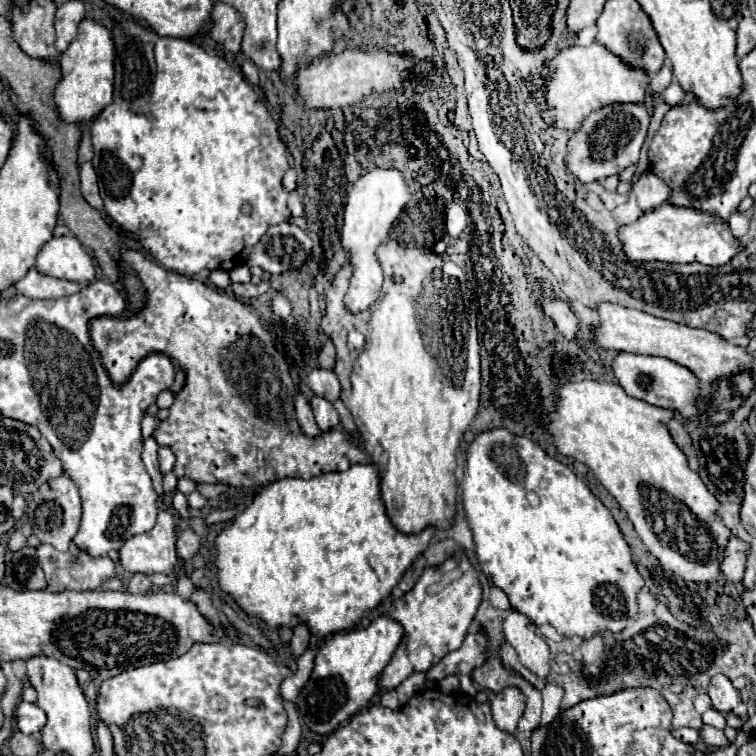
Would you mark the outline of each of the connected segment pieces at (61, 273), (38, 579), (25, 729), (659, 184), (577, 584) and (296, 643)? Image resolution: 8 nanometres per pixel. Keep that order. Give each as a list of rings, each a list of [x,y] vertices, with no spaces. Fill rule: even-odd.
[[[72,235],[52,237],[50,241],[46,241],[38,253],[36,269],[44,275],[78,283],[94,281],[96,273],[92,257],[82,249],[80,241]]]
[[[26,545],[20,551],[12,553],[10,563],[6,565],[6,585],[14,591],[46,589],[46,579],[36,557],[36,549]]]
[[[22,701],[16,707],[16,727],[18,731],[22,731],[24,735],[32,735],[38,733],[44,727],[44,711],[36,705],[36,703],[26,703]]]
[[[646,171],[634,183],[634,195],[638,199],[638,207],[642,211],[648,211],[662,205],[668,199],[668,185],[664,185],[664,181],[660,181],[652,171]]]
[[[492,429],[474,437],[464,467],[462,501],[474,533],[480,567],[502,589],[510,605],[534,625],[552,625],[564,637],[590,639],[598,631],[622,631],[624,619],[638,611],[638,591],[644,579],[632,561],[632,551],[610,509],[592,495],[588,485],[566,465],[548,457],[526,437]]]
[[[298,623],[294,627],[294,635],[290,641],[290,649],[292,649],[294,657],[300,657],[302,651],[308,647],[308,643],[310,643],[310,629],[304,623]]]

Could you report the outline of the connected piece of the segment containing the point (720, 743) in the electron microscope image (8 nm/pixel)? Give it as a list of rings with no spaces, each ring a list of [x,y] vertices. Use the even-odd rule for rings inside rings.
[[[704,725],[700,729],[700,737],[710,747],[724,747],[724,745],[728,745],[728,739],[726,739],[724,731],[720,731],[716,727],[710,727],[710,725]]]

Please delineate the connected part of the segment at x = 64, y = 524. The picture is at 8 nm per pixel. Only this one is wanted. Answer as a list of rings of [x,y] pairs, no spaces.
[[[66,473],[42,483],[38,491],[32,495],[32,499],[28,501],[28,509],[26,509],[26,521],[32,525],[34,535],[40,537],[42,543],[50,543],[56,549],[68,549],[72,537],[80,527],[80,515],[82,515],[80,493],[76,483]]]

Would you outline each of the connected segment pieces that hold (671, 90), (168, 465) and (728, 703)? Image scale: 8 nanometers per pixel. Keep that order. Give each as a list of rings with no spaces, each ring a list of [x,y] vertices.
[[[674,82],[664,91],[662,98],[669,105],[676,106],[682,103],[684,95],[685,92],[681,86]]]
[[[160,447],[158,449],[158,461],[160,461],[160,471],[168,473],[168,471],[172,471],[176,457],[174,457],[174,453],[172,453],[170,447]]]
[[[726,675],[712,677],[708,685],[708,695],[710,695],[712,707],[724,713],[730,713],[740,703],[740,691],[734,689],[732,681]]]

